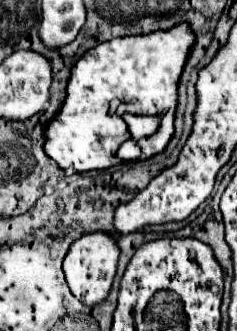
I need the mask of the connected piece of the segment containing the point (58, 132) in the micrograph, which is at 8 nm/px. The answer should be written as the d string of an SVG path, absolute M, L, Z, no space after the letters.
M179 24L145 36L115 38L87 50L71 68L67 96L61 110L45 126L45 154L53 158L59 168L73 168L75 172L103 170L119 164L115 150L129 138L129 130L121 118L123 112L163 112L159 130L141 142L145 158L163 152L173 136L177 82L193 42L195 36L189 26Z

